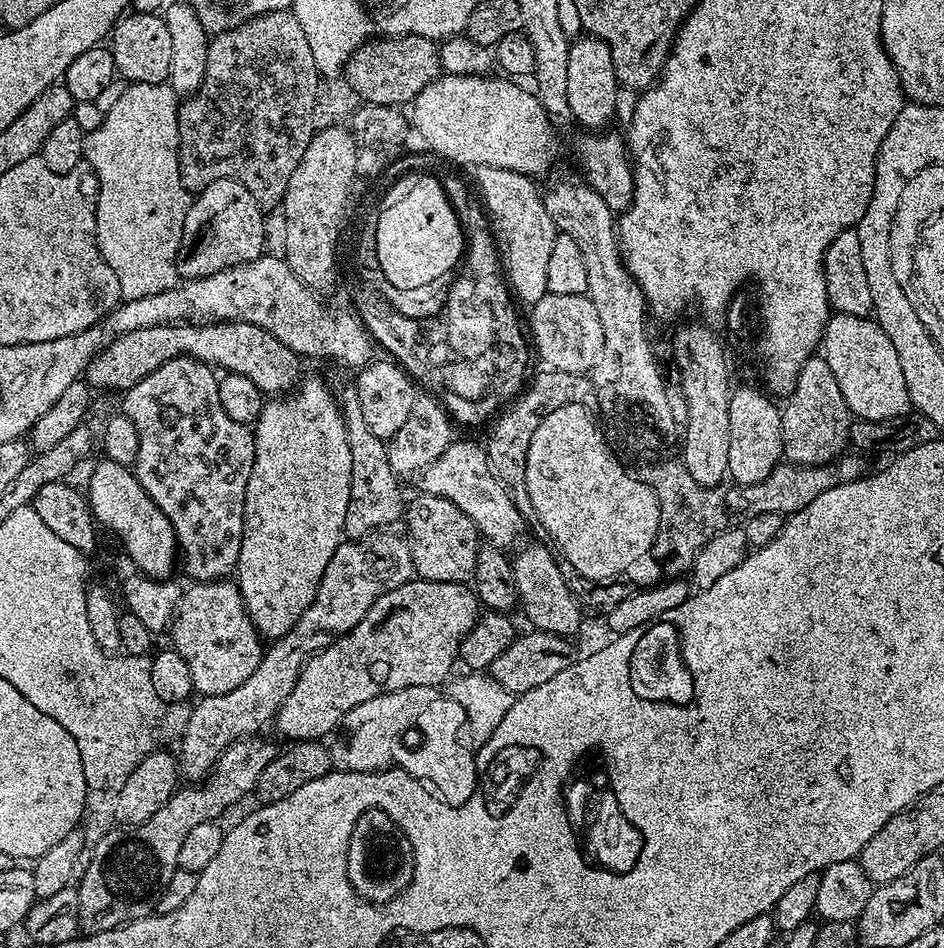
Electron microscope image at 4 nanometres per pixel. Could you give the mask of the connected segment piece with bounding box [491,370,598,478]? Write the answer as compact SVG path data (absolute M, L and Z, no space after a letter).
M551 370L541 371L536 377L533 375L527 381L526 387L520 395L491 421L491 424L496 428L496 466L493 470L498 477L524 477L530 438L533 437L534 430L538 429L546 414L550 414L552 410L557 410L560 406L574 402L581 403L582 406L591 410L597 407L598 389L587 375Z

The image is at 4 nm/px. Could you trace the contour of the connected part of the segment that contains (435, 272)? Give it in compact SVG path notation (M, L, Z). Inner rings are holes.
M421 175L421 180L414 181L393 204L385 203L380 209L377 258L382 274L392 276L398 290L451 273L461 263L466 247L460 219L446 198L444 185L430 175Z

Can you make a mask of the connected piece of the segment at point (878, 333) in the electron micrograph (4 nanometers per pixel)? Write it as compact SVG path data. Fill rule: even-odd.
M841 312L829 315L828 325L824 327L822 355L834 378L838 378L842 398L846 398L846 406L855 419L893 422L910 412L912 399L906 390L902 362L898 362L894 342L886 338L875 319Z

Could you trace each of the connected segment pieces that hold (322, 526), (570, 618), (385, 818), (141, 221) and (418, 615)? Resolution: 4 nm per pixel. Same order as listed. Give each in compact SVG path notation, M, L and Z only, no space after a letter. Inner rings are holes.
M307 376L283 398L269 399L255 422L254 470L246 482L242 546L234 573L252 625L272 642L288 633L314 602L322 574L345 539L346 506L350 506L350 442L346 442L344 416L334 392L318 377Z
M525 543L515 553L517 556L511 557L519 607L521 609L524 607L524 616L532 623L529 625L535 631L549 632L569 638L575 637L575 632L580 628L582 605L568 586L568 576L560 569L561 561L557 559L553 549L547 543L546 545L527 544Z
M369 806L360 818L346 827L343 881L352 897L369 910L374 910L376 904L387 905L413 882L413 867L400 868L399 862L384 849L395 846L395 836L400 831L398 818L390 818L390 809L383 806Z
M167 82L128 84L125 89L112 105L107 105L102 126L85 135L84 160L87 167L94 169L100 183L96 199L96 245L110 270L118 274L121 297L138 300L176 287L176 260L180 257L182 230L193 197L188 188L182 186L180 173L178 93Z
M413 578L382 594L378 602L374 602L374 606L366 610L358 626L354 626L345 636L340 636L330 646L320 649L316 655L305 660L304 669L302 674L298 674L298 682L294 684L290 698L286 698L286 702L282 702L278 710L274 728L277 728L288 742L323 741L335 733L342 718L346 718L346 714L354 710L354 706L370 702L370 698L378 694L406 690L406 686L435 688L443 685L453 675L452 667L458 664L460 644L464 641L465 634L473 628L481 615L482 605L468 584L430 582Z

